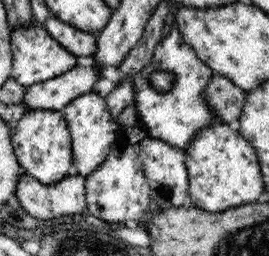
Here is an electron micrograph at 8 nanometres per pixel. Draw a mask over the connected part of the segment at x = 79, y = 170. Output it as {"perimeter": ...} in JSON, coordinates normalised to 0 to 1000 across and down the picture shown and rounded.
{"perimeter":[[[349,355],[279,383],[230,438],[264,523],[275,672],[320,695],[394,625],[416,570],[454,543],[450,492],[416,469],[390,383]]]}

